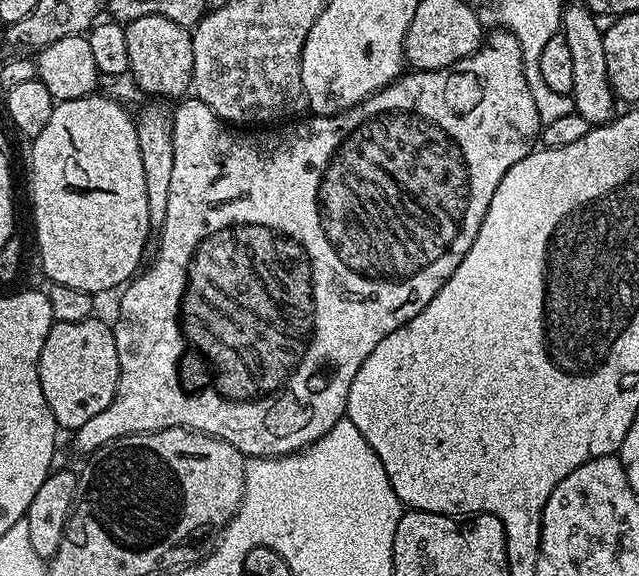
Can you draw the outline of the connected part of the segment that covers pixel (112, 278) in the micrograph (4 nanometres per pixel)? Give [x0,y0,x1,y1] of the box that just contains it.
[30,94,153,294]

